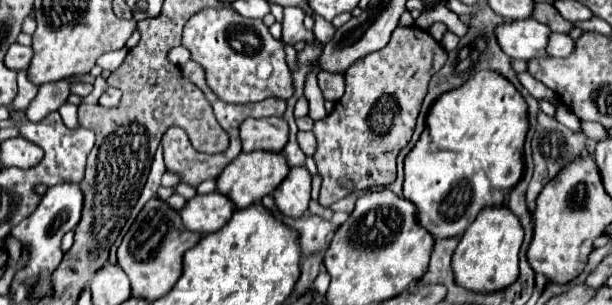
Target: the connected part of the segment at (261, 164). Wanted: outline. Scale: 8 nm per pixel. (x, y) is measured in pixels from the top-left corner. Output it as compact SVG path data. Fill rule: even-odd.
M242 152L232 164L228 164L218 176L218 190L226 194L238 208L258 204L264 196L272 194L274 188L288 176L290 166L280 152Z

